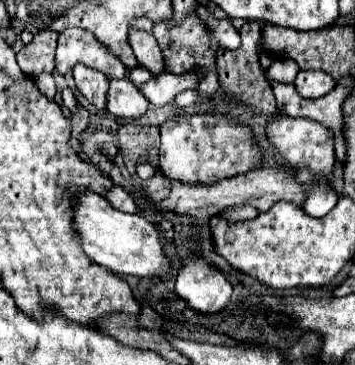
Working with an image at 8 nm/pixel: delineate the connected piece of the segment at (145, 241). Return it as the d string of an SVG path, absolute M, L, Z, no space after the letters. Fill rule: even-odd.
M96 193L78 195L74 207L74 223L80 233L84 253L98 265L118 273L118 275L136 275L136 277L166 277L176 275L178 269L168 259L164 245L160 241L158 229L142 213L128 215L114 209L104 197Z

